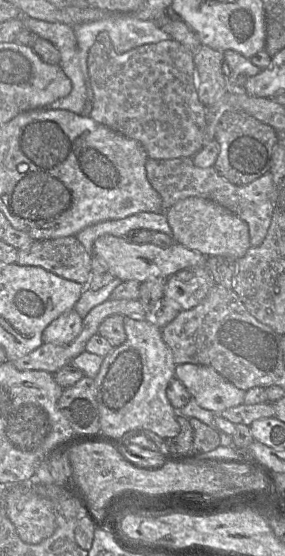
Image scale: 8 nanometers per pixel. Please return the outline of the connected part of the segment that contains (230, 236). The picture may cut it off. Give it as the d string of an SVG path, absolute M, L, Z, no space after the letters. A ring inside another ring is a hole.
M185 198L174 204L165 214L174 241L206 257L223 256L237 262L251 247L247 223L208 199Z

